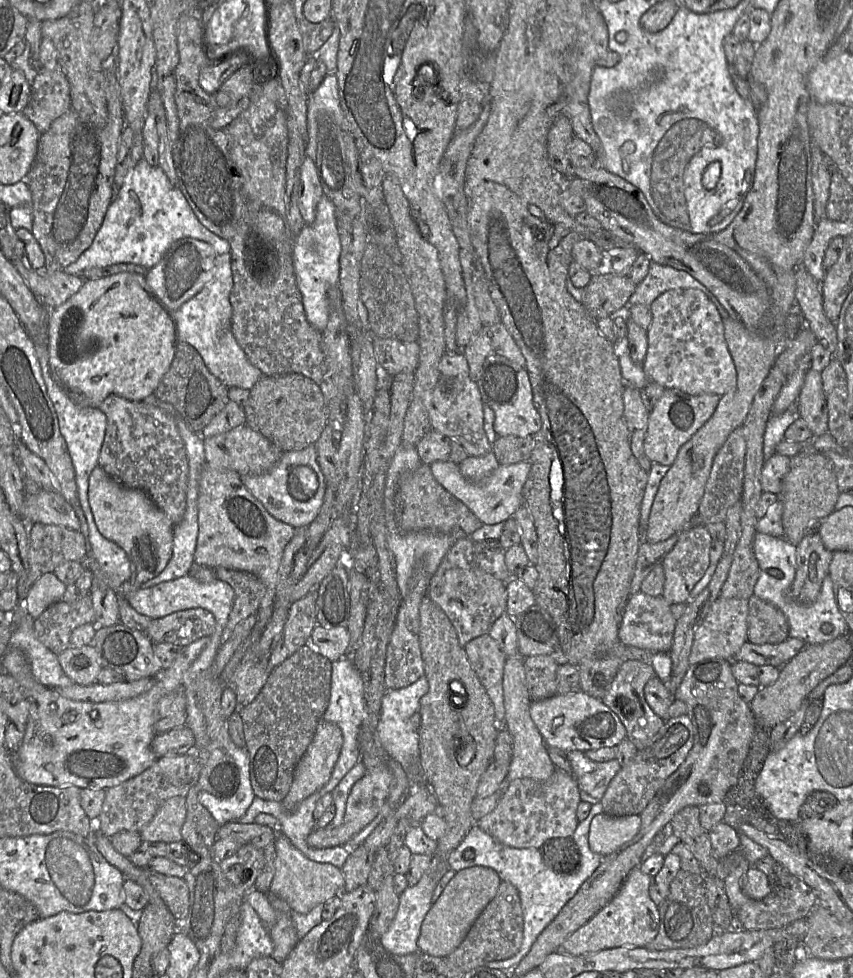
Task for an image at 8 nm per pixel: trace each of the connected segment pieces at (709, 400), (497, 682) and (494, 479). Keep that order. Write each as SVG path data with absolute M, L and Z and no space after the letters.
M666 389L650 411L644 438L644 452L651 462L671 466L679 448L711 417L720 396L716 394L689 395L677 389Z
M489 633L472 639L465 645L464 649L490 697L496 722L504 722L506 710L503 694L503 675L506 655Z
M437 461L430 465L434 479L450 494L461 501L486 525L505 522L524 504L523 487L530 472L530 462L522 461L510 465L499 465L489 476L478 483L468 481L460 471L459 464Z

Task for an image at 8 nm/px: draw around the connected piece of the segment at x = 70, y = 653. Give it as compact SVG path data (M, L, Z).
M91 644L77 648L69 647L57 657L63 671L74 683L79 685L98 683L97 677L102 666Z

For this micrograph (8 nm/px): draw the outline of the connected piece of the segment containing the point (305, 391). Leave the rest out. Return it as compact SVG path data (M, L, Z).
M301 374L262 376L250 389L244 406L246 424L282 451L295 451L314 444L322 433L328 408L319 386Z

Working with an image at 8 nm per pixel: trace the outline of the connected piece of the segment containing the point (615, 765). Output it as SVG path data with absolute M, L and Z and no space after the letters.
M571 750L565 753L579 790L601 800L610 781L622 767L618 759L597 762L588 758L583 751Z

